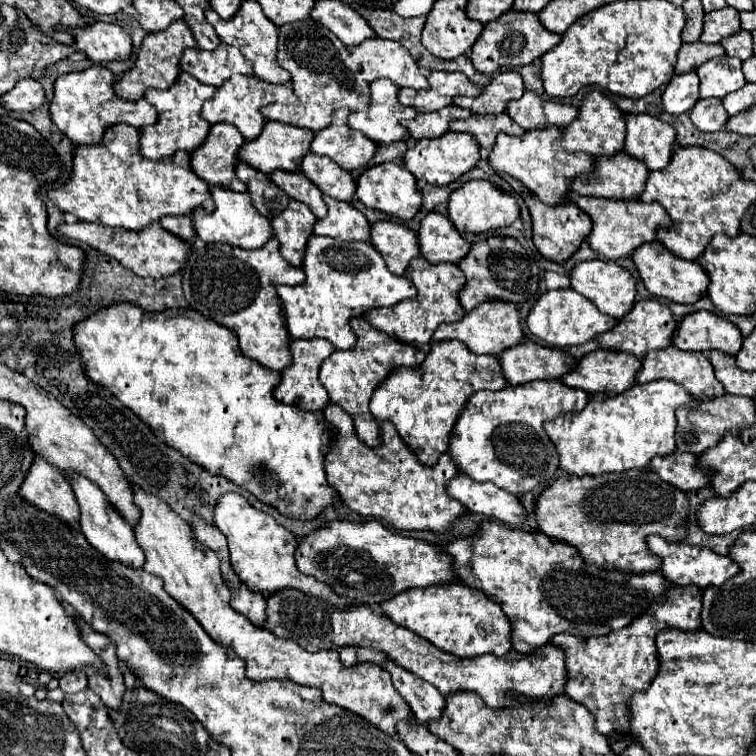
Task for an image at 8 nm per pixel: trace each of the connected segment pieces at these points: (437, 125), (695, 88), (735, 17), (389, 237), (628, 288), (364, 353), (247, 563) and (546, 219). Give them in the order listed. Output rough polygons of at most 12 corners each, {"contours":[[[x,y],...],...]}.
{"contours":[[[459,106],[417,114],[405,126],[415,140],[439,138],[451,120],[471,116]],[[695,72],[673,76],[663,92],[669,114],[689,112],[699,100]],[[727,6],[705,14],[701,42],[733,36],[739,12]],[[393,220],[371,224],[375,250],[395,274],[419,256],[417,234]],[[577,262],[571,288],[623,318],[635,278],[615,262]],[[353,318],[357,342],[319,370],[329,400],[355,422],[367,446],[379,444],[369,412],[373,390],[397,366],[425,352]],[[237,492],[215,502],[247,588],[351,604],[297,570],[297,538]],[[527,188],[535,248],[565,262],[591,232],[573,200],[547,206]]]}

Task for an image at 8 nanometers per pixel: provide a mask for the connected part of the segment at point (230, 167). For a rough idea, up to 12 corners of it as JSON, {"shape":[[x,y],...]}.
{"shape":[[211,126],[207,142],[191,152],[199,178],[235,192],[243,136],[233,126]]}

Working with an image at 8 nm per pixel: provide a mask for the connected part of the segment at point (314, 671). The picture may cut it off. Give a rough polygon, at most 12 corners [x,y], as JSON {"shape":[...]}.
{"shape":[[133,486],[143,570],[249,680],[291,680],[389,736],[415,716],[371,662],[345,668],[229,606],[219,558]]}

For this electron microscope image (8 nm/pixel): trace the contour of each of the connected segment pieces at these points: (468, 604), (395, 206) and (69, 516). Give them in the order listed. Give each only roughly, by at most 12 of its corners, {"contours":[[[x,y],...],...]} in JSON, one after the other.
{"contours":[[[461,582],[411,588],[383,614],[459,658],[511,650],[501,606]],[[405,166],[367,168],[355,194],[367,208],[413,218],[421,190]],[[35,454],[19,494],[79,530],[65,474]]]}

